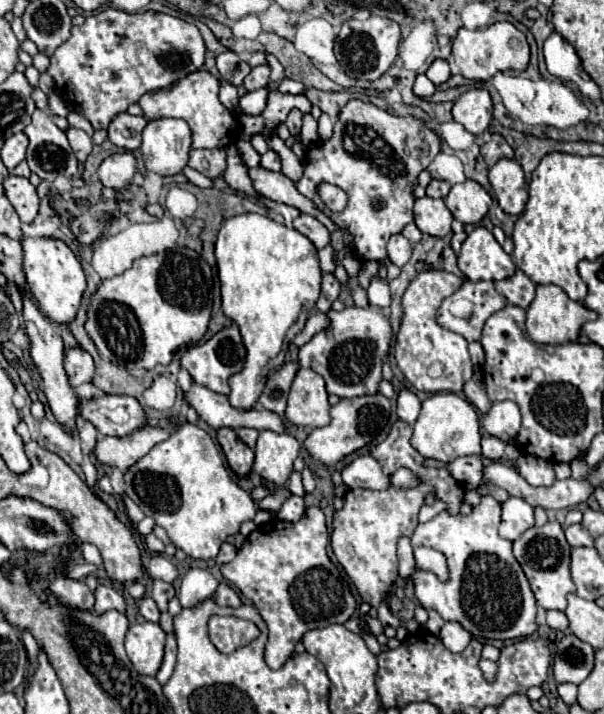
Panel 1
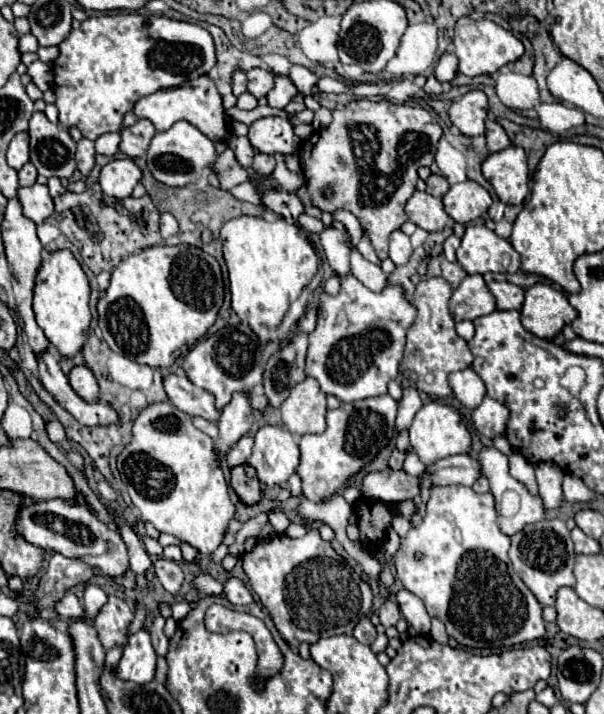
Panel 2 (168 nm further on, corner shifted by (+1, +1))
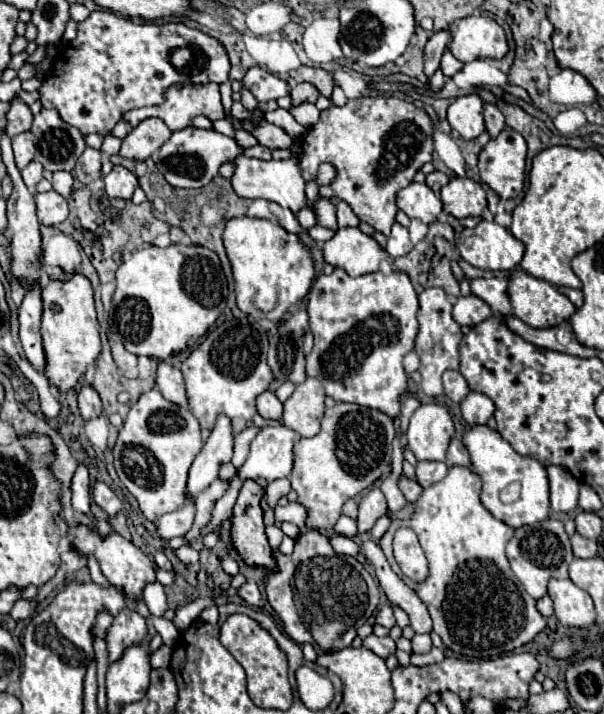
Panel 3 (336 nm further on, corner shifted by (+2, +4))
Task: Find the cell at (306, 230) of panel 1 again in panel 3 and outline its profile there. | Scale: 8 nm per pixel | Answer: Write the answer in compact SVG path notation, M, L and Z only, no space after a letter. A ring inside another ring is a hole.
M358 227L338 229L334 237L324 243L326 263L344 269L350 277L374 273L384 257L386 251L380 249L378 243L364 235Z

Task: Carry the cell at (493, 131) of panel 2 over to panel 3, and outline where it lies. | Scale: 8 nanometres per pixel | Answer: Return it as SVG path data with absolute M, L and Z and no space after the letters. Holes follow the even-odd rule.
M486 103L484 105L484 119L486 119L486 131L494 139L506 125L504 125L504 115L498 111L496 105Z

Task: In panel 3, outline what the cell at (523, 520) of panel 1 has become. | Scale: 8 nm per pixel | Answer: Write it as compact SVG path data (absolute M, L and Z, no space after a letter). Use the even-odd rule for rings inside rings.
M478 425L468 429L462 443L466 445L472 465L476 467L480 479L482 479L482 503L484 507L500 521L504 521L508 527L518 529L522 525L534 525L544 521L550 515L550 501L548 501L548 477L544 465L540 465L532 457L518 455L508 441L500 437L498 431L490 431L486 425ZM510 483L520 485L520 495L514 503L504 505L500 501L500 491L506 489Z

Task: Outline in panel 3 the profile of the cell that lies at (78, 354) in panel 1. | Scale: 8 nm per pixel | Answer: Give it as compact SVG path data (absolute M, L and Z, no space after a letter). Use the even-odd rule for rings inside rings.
M84 385L78 391L78 407L80 407L80 415L84 419L98 417L102 413L102 401L100 401L98 391L94 387L90 387L90 385Z

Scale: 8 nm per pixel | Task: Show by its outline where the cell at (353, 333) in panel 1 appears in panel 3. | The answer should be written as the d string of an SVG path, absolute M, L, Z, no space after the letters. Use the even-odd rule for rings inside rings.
M334 269L332 275L320 275L308 293L308 317L310 329L314 333L314 347L306 355L306 373L322 381L324 391L334 401L358 403L396 417L400 413L398 397L406 391L406 371L402 359L414 349L414 339L418 333L418 295L408 281L406 273L368 273L360 277L350 277L342 269Z

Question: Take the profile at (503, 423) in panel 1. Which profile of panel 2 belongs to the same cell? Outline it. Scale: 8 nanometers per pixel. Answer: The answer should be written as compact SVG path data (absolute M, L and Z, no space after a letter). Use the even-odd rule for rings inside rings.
M485 396L483 402L473 410L473 424L477 432L481 432L487 438L503 436L505 420L509 420L509 412L505 412L505 406L501 402L489 396Z

